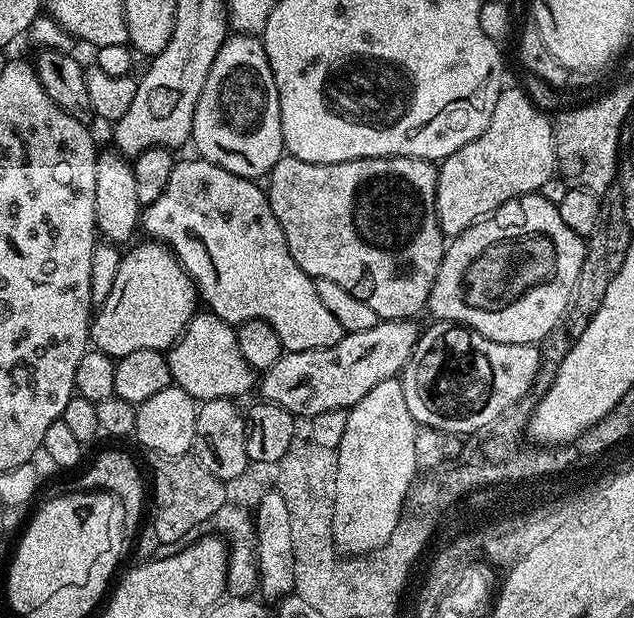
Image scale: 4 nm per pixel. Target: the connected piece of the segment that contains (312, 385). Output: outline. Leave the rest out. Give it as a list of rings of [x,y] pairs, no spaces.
[[[410,319],[379,320],[378,325],[368,331],[346,333],[340,343],[332,347],[283,352],[282,357],[261,374],[261,400],[284,407],[284,411],[293,413],[298,419],[309,419],[337,409],[348,411],[360,403],[360,399],[364,399],[364,395],[368,395],[376,383],[384,383],[384,379],[392,379],[401,374],[420,336],[420,329],[414,324]]]

